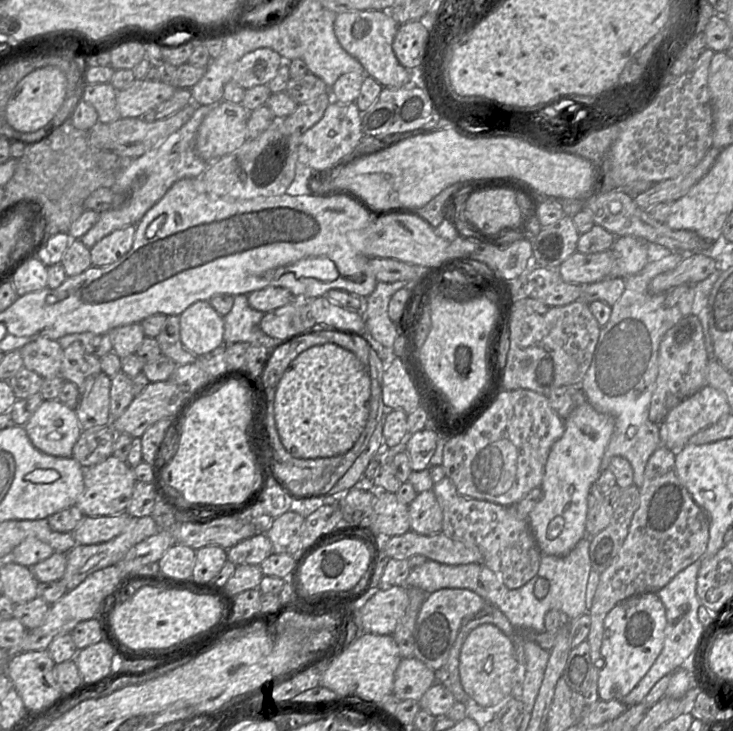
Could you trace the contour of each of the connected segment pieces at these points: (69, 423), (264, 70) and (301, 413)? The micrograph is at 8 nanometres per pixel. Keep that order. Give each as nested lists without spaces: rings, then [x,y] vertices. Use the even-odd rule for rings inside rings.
[[[44,400],[24,427],[38,450],[47,455],[63,458],[72,457],[73,448],[83,432],[75,409],[59,400]]]
[[[258,48],[245,54],[236,64],[232,81],[243,89],[267,85],[283,64],[283,58],[270,48]]]
[[[332,343],[305,350],[290,363],[276,390],[274,416],[283,446],[299,459],[345,454],[367,424],[370,396],[367,367],[354,353]]]

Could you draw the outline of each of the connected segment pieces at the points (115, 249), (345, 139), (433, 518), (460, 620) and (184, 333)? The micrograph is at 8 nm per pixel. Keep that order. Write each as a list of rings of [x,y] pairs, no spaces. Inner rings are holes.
[[[136,225],[115,230],[90,248],[92,266],[108,266],[125,256],[132,248]]]
[[[336,101],[326,108],[323,117],[298,139],[298,163],[312,170],[325,169],[340,159],[353,154],[362,139],[361,111],[355,102],[341,104]]]
[[[433,490],[418,493],[408,505],[408,510],[413,532],[426,536],[442,532],[442,509]]]
[[[446,588],[427,594],[414,626],[414,657],[433,671],[440,669],[448,659],[461,626],[479,612],[487,602],[466,589]]]
[[[197,301],[180,316],[182,344],[196,356],[224,345],[224,320],[209,301]]]

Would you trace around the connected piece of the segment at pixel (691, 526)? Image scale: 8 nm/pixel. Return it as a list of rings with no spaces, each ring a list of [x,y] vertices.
[[[660,446],[649,458],[643,485],[640,488],[640,505],[633,515],[628,535],[614,562],[600,574],[592,606],[588,642],[591,660],[595,667],[592,678],[582,693],[586,705],[599,701],[598,666],[607,614],[620,602],[650,592],[657,593],[680,571],[701,558],[709,541],[709,518],[694,501],[692,495],[680,481],[676,470],[676,451]]]

